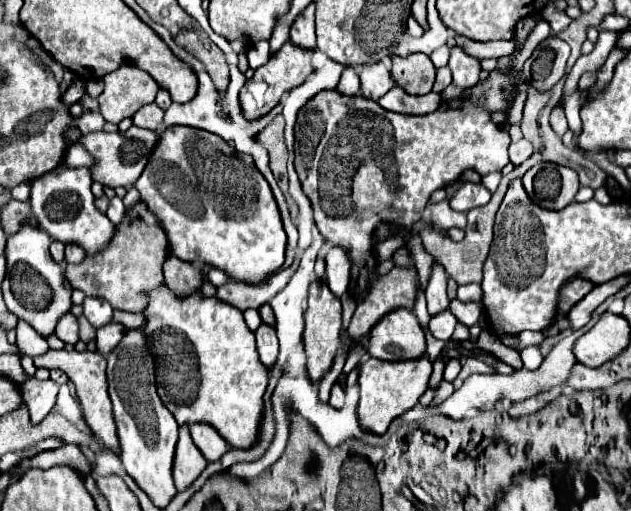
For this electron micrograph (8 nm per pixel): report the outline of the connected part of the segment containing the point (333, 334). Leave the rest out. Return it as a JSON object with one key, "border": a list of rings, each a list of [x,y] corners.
{"border":[[[314,281],[310,283],[310,293],[308,293],[308,309],[304,313],[306,319],[306,329],[304,329],[304,345],[306,345],[306,355],[308,355],[308,373],[312,381],[318,381],[332,365],[334,355],[340,347],[340,329],[342,329],[342,303],[340,297],[336,297],[326,281]]]}

